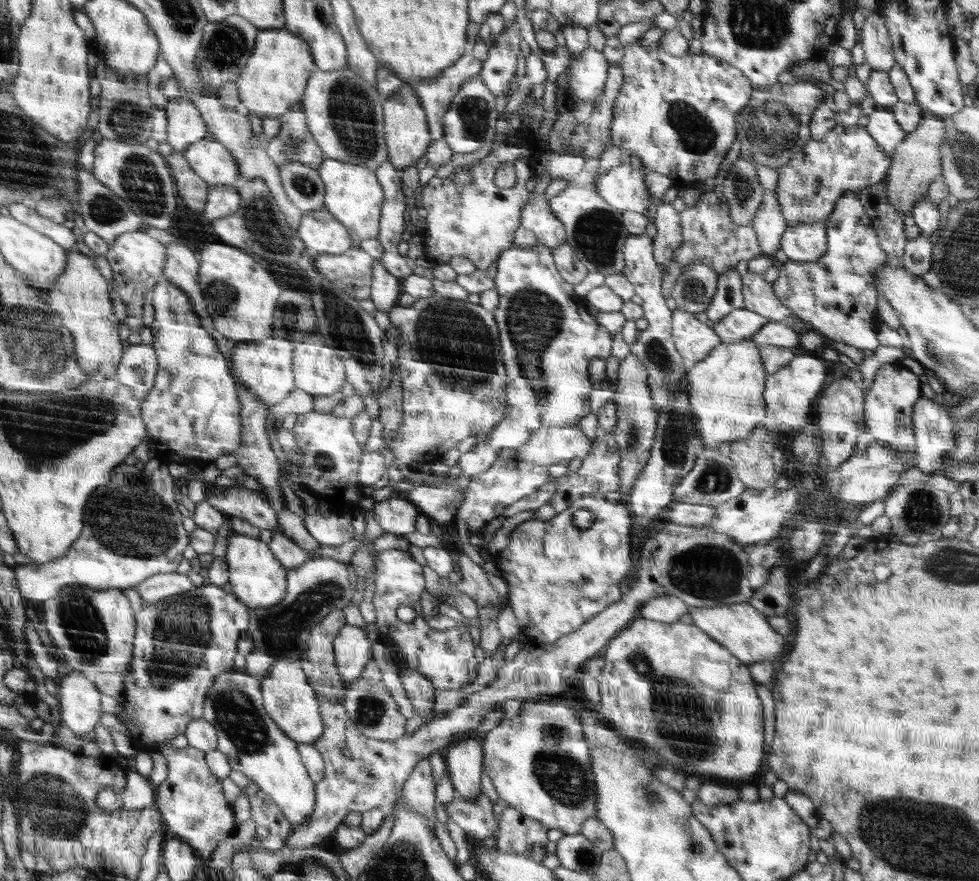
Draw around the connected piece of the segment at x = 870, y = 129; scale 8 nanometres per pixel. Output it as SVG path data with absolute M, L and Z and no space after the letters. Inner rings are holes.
M875 108L873 112L868 115L868 124L863 129L870 134L870 137L880 145L880 149L884 154L890 156L894 155L894 150L898 144L907 136L903 128L900 128L898 122L894 118L894 113L890 108Z

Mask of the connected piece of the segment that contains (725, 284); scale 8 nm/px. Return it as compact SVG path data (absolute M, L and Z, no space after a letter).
M736 267L727 268L718 275L717 295L705 310L713 323L720 321L732 310L741 309L745 305L742 288L742 279Z

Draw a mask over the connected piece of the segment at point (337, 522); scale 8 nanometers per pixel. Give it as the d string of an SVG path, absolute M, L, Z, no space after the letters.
M347 511L342 516L330 516L330 518L320 516L320 514L310 514L304 517L306 517L304 527L321 546L341 546L350 540L361 539L361 535L355 533L354 518Z

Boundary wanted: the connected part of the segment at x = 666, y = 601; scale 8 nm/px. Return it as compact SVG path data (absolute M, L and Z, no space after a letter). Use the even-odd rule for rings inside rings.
M664 595L651 598L642 604L638 610L638 616L647 620L674 623L678 622L688 609L687 604L677 596Z

